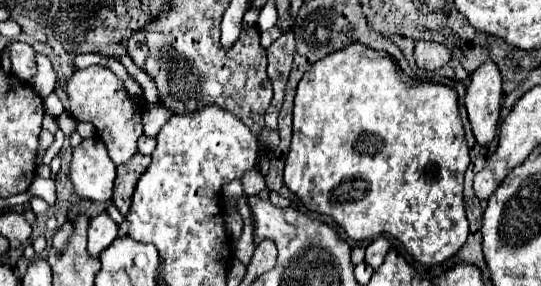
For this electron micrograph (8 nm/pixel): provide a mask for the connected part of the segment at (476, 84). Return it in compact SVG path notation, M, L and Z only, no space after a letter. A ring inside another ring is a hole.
M484 62L470 76L470 84L466 88L466 110L472 124L472 132L480 146L488 146L500 122L502 108L502 76L494 62Z

